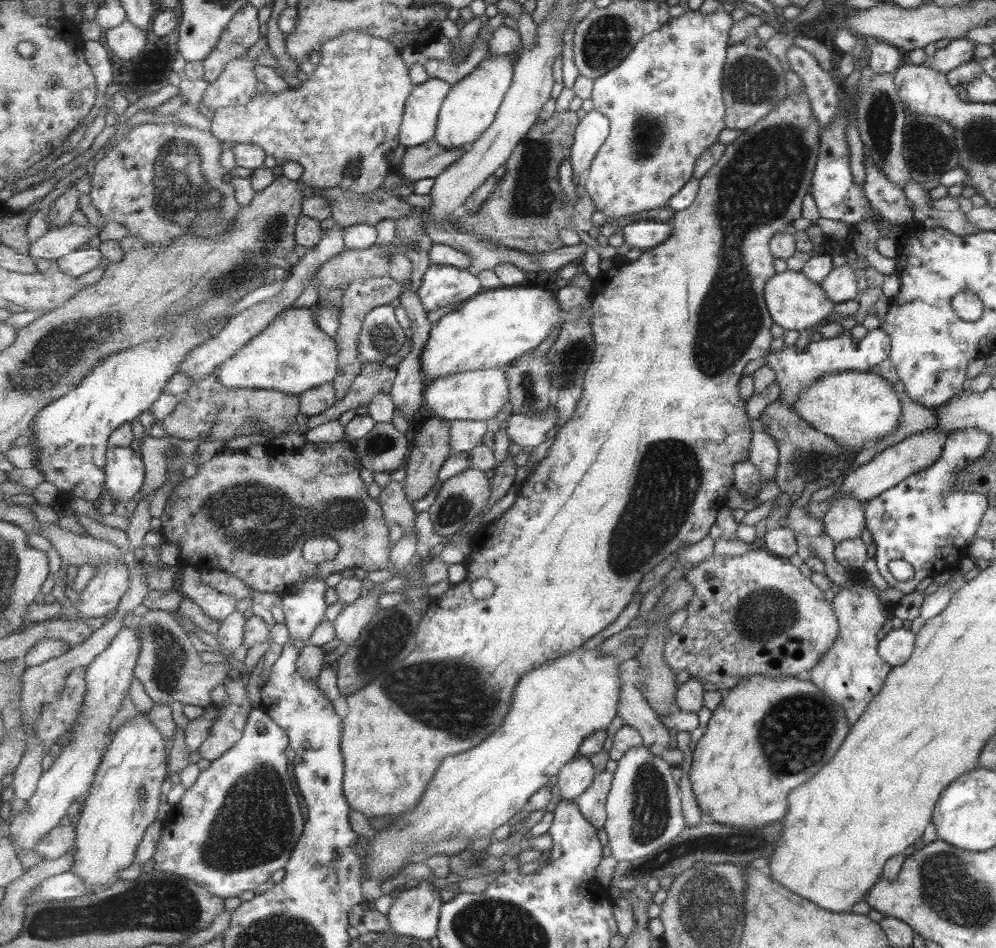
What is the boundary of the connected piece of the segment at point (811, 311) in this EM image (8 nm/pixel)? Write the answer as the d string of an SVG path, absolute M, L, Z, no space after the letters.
M801 272L775 273L775 276L767 280L766 306L770 310L771 320L784 331L795 330L797 332L811 328L823 318L833 314L833 302L827 299L820 284L808 280Z

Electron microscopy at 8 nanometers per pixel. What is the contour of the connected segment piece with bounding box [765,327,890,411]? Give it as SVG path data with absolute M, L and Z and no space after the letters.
M875 328L868 331L863 339L859 340L854 346L852 337L848 330L843 330L843 334L839 334L833 338L820 339L816 342L809 342L805 345L801 353L796 353L794 345L781 347L775 353L769 353L765 356L765 365L774 370L776 380L779 386L780 403L787 405L792 411L795 408L795 400L797 396L803 392L803 388L807 388L811 382L815 384L815 379L824 374L840 373L843 371L861 371L868 372L870 366L879 364L882 360L888 358L890 354L890 336L883 330Z

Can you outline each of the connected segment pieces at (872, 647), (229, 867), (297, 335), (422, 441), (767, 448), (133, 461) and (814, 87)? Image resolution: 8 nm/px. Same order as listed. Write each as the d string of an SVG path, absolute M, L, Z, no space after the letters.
M863 573L853 576L854 584L850 588L841 587L831 602L834 615L838 619L838 634L825 654L804 675L827 698L843 709L849 725L859 720L866 712L874 696L881 690L891 667L878 655L878 642L875 636L875 632L881 630L890 618L885 618L883 611L884 607L887 608L887 603L879 592L875 594L871 589L865 589Z
M259 705L255 707L248 716L246 731L239 743L234 748L231 748L231 751L225 753L221 759L213 761L205 771L200 772L194 785L185 790L182 800L173 807L169 816L164 817L165 824L163 824L160 843L156 846L156 853L154 854L153 871L161 875L171 875L196 881L201 889L205 888L211 894L224 899L241 896L247 890L255 890L257 886L269 882L273 872L285 869L306 827L306 813L304 813L303 801L297 785L293 784L293 778L289 774L289 758L285 756L287 746L290 747L287 732L279 727L279 724L274 721L274 717L264 708Z
M307 307L285 310L267 330L242 346L233 356L222 362L215 370L218 381L229 389L277 390L300 396L303 392L333 382L338 375L338 348L335 340L319 330L315 314Z
M431 416L428 421L416 432L413 438L413 448L410 452L410 459L405 469L407 477L404 481L406 495L411 502L421 500L427 496L436 486L438 472L453 454L451 446L451 427L449 422L441 417Z
M751 420L753 434L750 438L750 458L748 461L755 465L760 472L762 486L768 478L775 479L776 466L778 463L778 448L769 433L762 429L759 420Z
M117 447L109 449L106 456L106 488L108 495L116 496L119 501L124 502L129 508L132 500L146 486L147 469L139 452L130 447Z
M790 45L785 58L790 70L803 82L812 113L824 127L832 119L840 95L833 73L823 70L811 55L797 46Z

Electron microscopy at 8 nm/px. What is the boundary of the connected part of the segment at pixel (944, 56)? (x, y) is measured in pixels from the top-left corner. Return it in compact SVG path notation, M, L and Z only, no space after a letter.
M964 37L953 39L944 48L935 50L935 54L928 58L923 64L937 72L947 73L953 68L959 67L974 59L974 42Z

